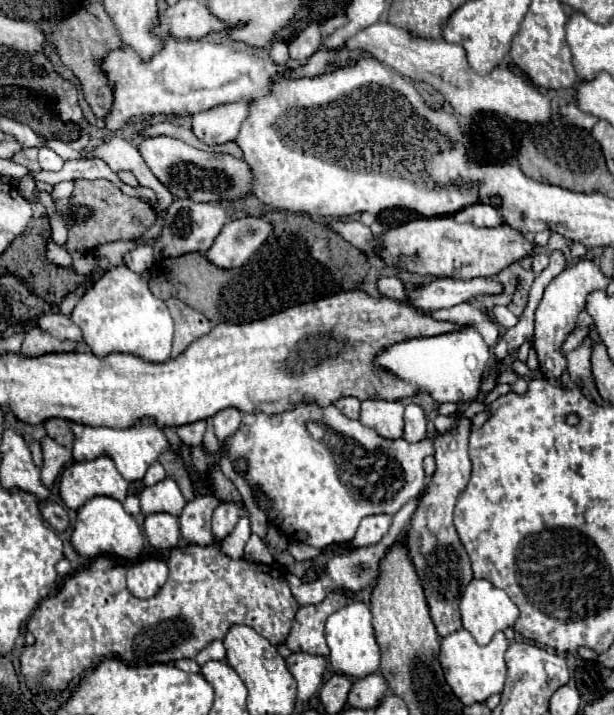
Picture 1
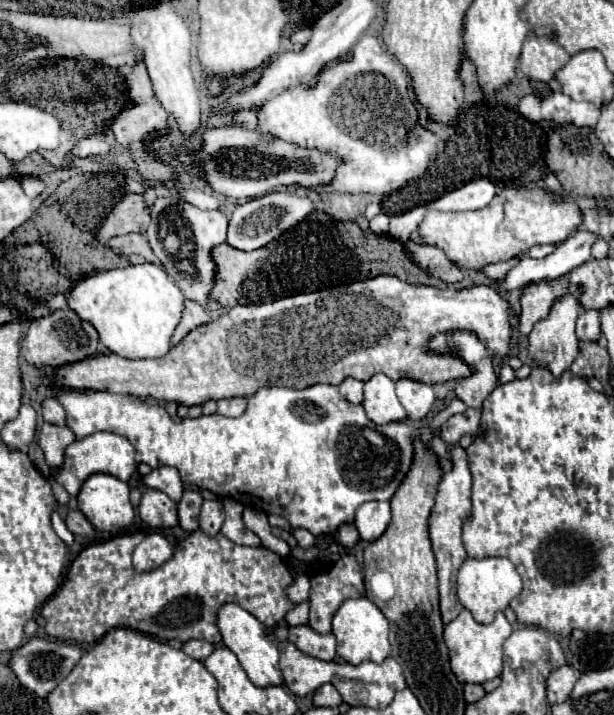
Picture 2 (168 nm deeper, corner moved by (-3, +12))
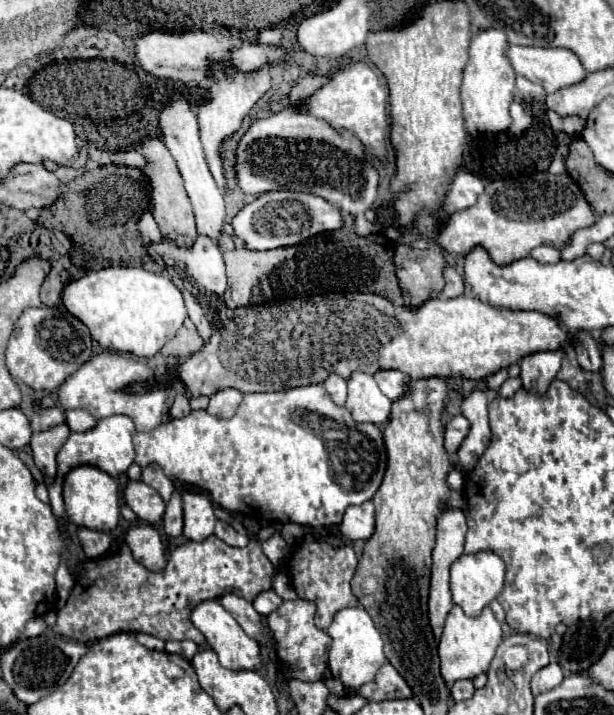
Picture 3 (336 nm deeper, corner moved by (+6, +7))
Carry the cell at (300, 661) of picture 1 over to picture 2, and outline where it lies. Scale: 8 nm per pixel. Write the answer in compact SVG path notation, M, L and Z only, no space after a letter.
M308 624L290 626L288 640L292 640L308 656L316 656L320 660L334 660L336 658L334 634L318 634Z

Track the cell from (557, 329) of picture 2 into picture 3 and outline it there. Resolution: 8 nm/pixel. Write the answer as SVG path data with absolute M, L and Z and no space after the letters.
M563 349L555 351L537 351L531 355L525 355L521 359L521 379L523 387L535 395L543 395L549 387L549 383L555 379L555 375L561 369L563 361Z

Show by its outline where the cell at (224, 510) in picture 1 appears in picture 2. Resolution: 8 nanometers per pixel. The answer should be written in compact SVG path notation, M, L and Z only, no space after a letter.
M204 500L198 522L200 522L200 530L202 530L202 532L206 532L208 536L216 536L216 534L220 532L220 528L222 528L222 522L224 522L222 504Z

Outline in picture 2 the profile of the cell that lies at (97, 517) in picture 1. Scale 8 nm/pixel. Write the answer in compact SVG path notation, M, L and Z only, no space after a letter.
M92 474L78 492L78 508L100 532L116 532L134 522L128 484L110 474Z

